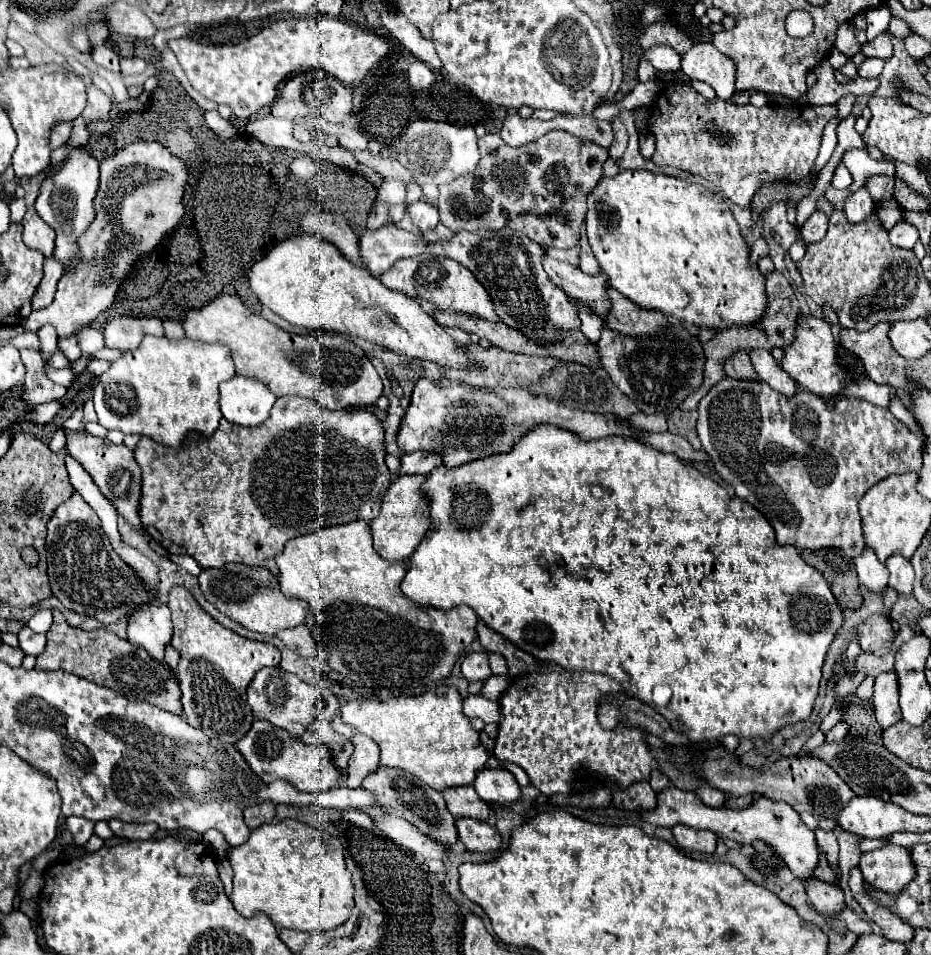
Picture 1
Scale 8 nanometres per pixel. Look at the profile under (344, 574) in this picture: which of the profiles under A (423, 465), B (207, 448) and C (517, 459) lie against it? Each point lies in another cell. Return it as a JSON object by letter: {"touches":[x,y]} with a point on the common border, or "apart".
{"A":"apart","B":{"touches":[312,532]},"C":{"touches":[431,606]}}

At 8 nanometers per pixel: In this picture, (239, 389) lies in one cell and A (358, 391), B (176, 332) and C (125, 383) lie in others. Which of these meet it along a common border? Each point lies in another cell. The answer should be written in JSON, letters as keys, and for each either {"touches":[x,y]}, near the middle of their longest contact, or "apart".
{"A":{"touches":[259,380]},"B":"apart","C":{"touches":[219,395]}}

